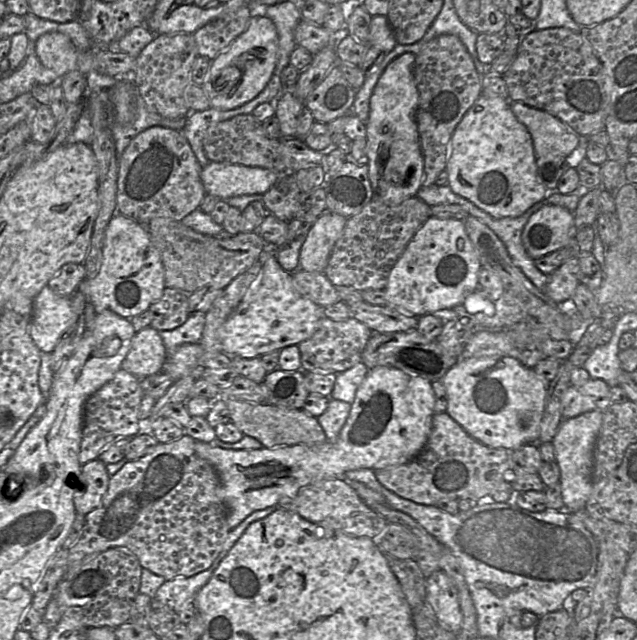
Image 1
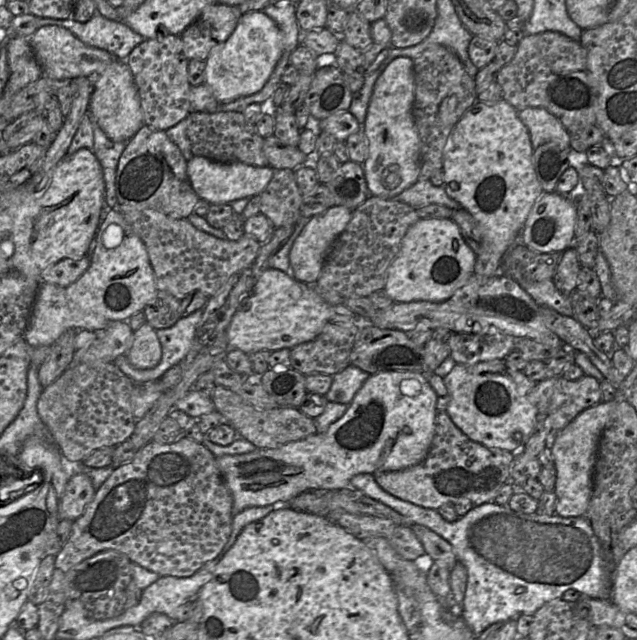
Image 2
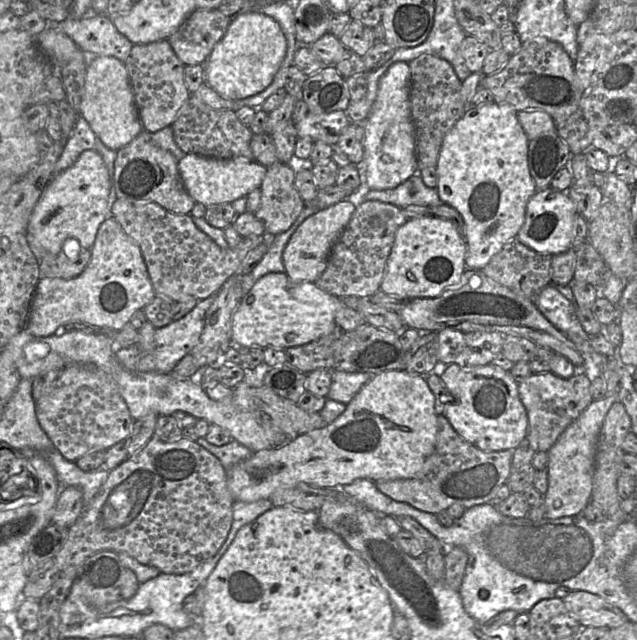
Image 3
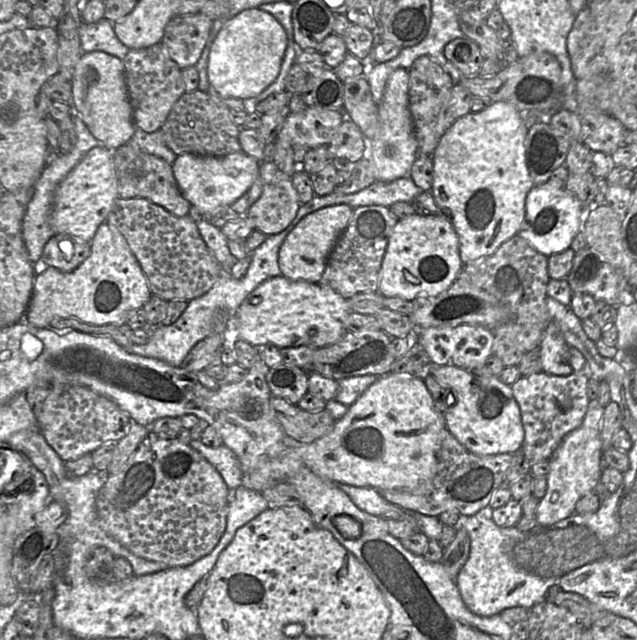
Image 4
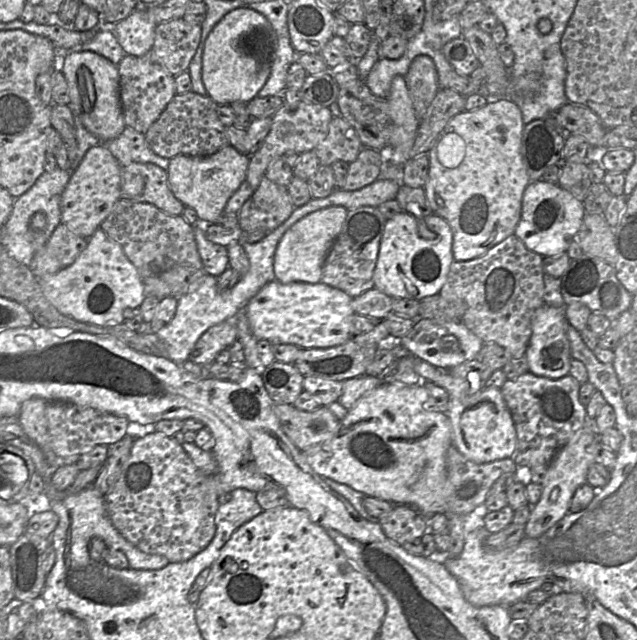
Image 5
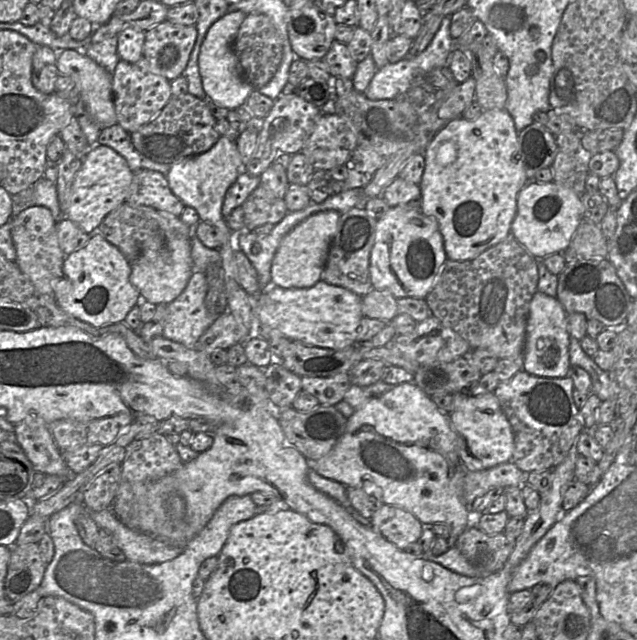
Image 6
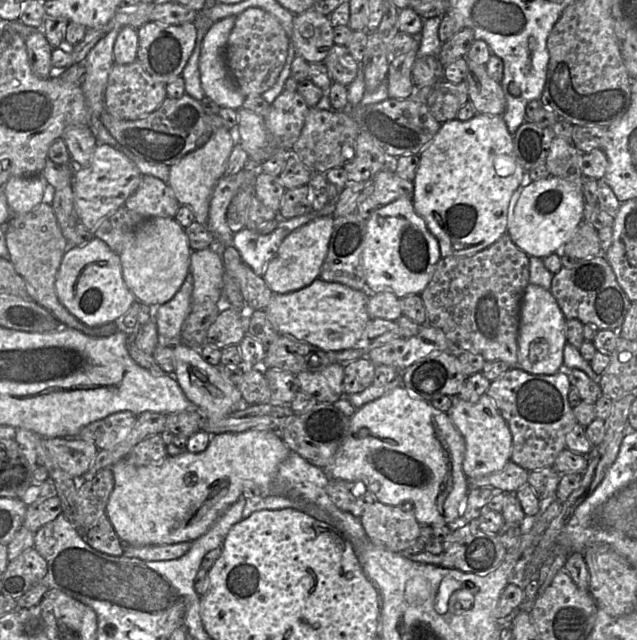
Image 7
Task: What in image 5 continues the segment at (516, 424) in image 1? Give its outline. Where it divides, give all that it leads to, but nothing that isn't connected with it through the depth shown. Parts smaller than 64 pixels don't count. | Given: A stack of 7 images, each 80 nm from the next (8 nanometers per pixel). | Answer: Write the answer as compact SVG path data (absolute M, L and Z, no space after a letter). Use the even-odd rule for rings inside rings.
M401 346L401 357L404 356L414 359L414 370L422 382L430 381L447 390L450 406L446 414L451 426L452 444L465 458L477 464L513 458L517 434L511 412L499 388L484 387L479 391L472 391L466 380L452 376L448 369L437 368L413 357Z

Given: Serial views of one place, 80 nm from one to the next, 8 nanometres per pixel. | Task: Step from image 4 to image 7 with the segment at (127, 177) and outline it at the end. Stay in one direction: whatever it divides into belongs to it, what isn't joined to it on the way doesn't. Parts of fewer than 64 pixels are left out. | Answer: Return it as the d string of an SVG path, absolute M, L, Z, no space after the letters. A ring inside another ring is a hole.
M142 175L137 189L126 199L124 206L145 219L174 218L180 203L169 184L153 175Z

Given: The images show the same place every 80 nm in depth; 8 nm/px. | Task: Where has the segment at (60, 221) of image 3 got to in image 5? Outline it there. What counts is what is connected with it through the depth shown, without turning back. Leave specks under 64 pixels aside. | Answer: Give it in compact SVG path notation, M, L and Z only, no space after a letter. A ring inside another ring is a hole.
M104 146L91 147L71 173L61 197L61 223L78 236L89 239L120 199L122 166Z

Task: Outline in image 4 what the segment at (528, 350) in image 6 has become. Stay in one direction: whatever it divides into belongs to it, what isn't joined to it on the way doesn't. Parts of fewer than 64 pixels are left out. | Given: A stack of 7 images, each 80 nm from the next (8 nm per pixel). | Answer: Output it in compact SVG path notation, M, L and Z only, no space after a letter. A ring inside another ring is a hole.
M551 320L543 331L538 349L542 372L557 376L567 376L573 373L569 345L554 321Z

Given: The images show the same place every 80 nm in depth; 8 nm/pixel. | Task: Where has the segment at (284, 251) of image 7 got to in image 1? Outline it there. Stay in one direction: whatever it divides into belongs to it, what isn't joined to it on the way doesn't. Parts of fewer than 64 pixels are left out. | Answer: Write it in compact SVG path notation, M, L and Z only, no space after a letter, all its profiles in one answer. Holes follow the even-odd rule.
M333 212L321 214L309 229L299 254L299 268L324 272L331 251L341 237L347 218Z

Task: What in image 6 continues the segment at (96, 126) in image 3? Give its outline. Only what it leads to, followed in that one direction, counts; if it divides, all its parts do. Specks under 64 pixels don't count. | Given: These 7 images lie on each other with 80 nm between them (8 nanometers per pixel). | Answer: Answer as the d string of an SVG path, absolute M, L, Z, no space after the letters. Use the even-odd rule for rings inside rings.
M65 49L58 53L56 65L61 75L69 76L76 82L89 115L101 129L117 124L112 94L112 74L86 54L75 49Z

